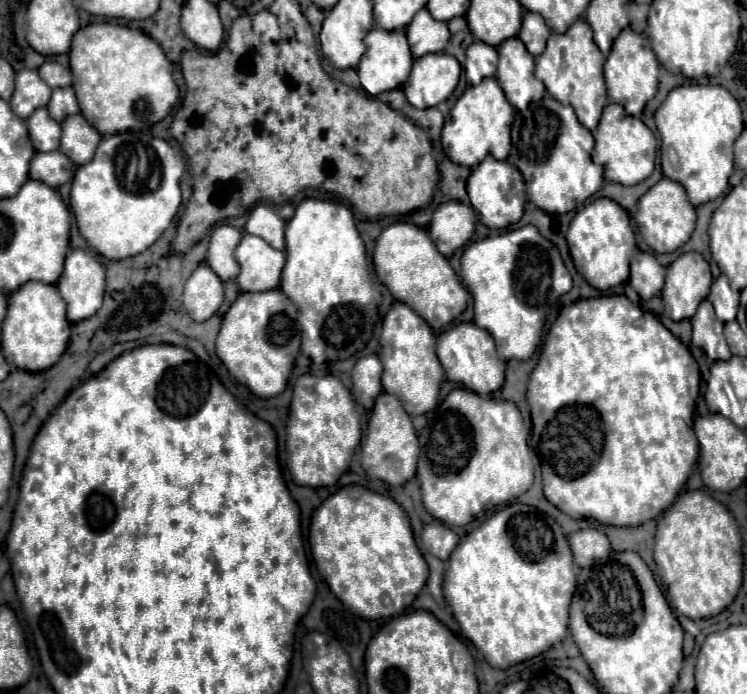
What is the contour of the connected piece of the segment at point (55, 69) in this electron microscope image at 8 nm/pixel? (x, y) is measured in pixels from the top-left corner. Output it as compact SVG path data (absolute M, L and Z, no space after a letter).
M45 61L37 73L41 75L41 79L45 79L45 83L49 83L49 87L67 87L71 85L71 71L63 65L59 65L57 61Z

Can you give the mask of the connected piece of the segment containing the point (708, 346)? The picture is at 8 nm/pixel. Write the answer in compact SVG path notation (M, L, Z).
M707 299L701 301L701 307L697 309L691 323L693 323L693 345L703 349L711 361L731 357L731 351L723 337L723 323L717 321L713 305Z

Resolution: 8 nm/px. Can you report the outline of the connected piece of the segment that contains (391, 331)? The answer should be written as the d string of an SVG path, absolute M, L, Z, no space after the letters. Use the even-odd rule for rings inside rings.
M395 301L391 311L383 319L383 329L379 337L379 359L383 363L383 389L403 403L405 411L415 417L429 413L437 405L439 387L443 381L441 363L435 353L435 331L405 303Z

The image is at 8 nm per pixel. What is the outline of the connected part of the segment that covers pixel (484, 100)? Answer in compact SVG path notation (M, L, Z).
M495 77L483 79L479 85L469 87L451 109L449 121L443 125L443 151L445 155L465 167L477 167L481 159L493 155L495 159L507 159L511 149L511 123L513 123L515 109L505 99L499 83Z

